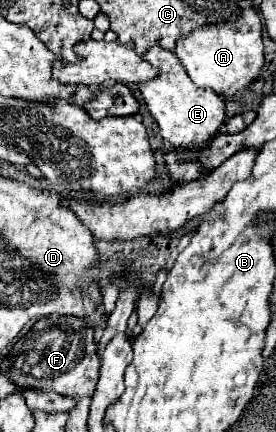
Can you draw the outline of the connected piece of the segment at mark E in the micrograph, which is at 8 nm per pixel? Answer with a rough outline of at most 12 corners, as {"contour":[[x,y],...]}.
{"contour":[[171,51],[141,55],[159,69],[137,83],[159,133],[199,149],[219,133],[225,103],[197,87]]}

